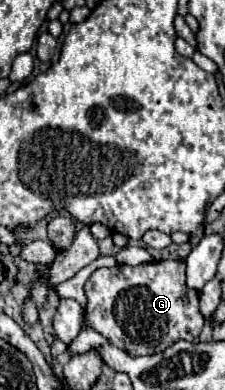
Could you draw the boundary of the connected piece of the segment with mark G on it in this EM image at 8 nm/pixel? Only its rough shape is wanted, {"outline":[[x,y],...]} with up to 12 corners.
{"outline":[[176,260],[98,268],[86,318],[130,356],[196,340]]}

